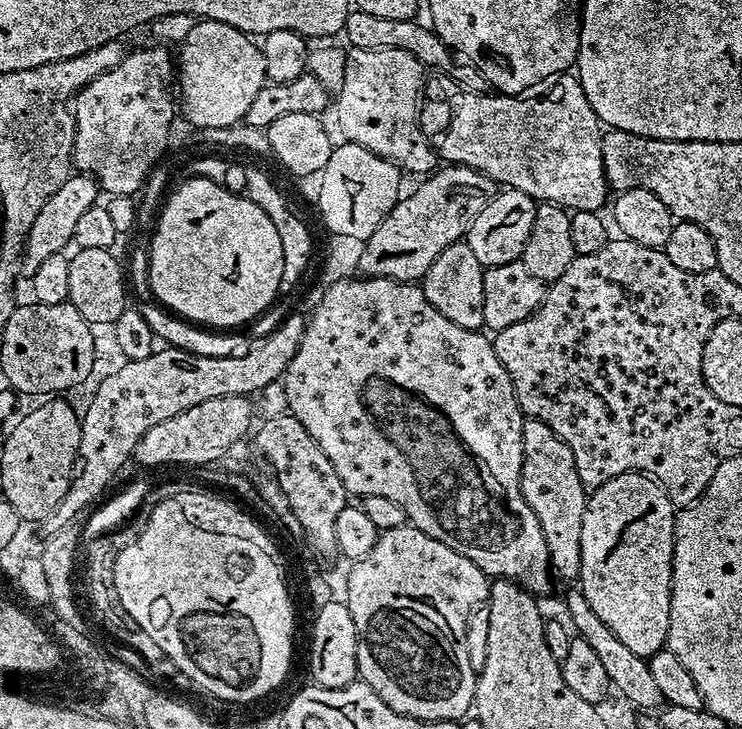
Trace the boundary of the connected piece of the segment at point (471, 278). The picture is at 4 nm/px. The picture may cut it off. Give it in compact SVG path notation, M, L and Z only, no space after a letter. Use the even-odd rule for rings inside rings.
M466 242L451 244L434 258L430 270L426 270L422 287L430 306L438 310L438 314L446 314L450 322L457 323L468 330L484 328L484 307L486 294L484 293L484 265L478 262L474 250Z

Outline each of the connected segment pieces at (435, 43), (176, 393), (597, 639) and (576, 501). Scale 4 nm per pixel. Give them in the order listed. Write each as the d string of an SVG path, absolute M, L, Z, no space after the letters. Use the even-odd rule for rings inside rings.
M353 9L346 22L342 24L342 30L346 32L348 44L358 49L378 49L378 48L398 48L406 50L407 53L414 54L420 64L426 68L438 66L441 71L448 71L448 74L463 85L464 88L472 92L485 92L489 89L489 82L482 73L472 64L459 62L460 64L449 68L454 59L453 53L447 44L437 38L431 27L418 23L417 19L390 19L375 17L374 14L367 14L366 11Z
M302 315L288 316L269 336L257 339L241 356L210 357L190 353L184 348L157 347L150 358L126 360L122 370L103 378L92 388L88 409L80 416L80 455L72 484L62 502L42 522L45 533L51 534L66 526L79 512L87 513L101 499L108 483L120 472L127 460L133 459L138 442L150 426L190 410L210 398L227 396L251 397L279 381L302 342L306 320ZM93 503L93 504L92 504ZM92 504L92 505L91 505ZM89 507L89 508L88 508Z
M572 586L564 596L564 608L568 611L566 620L574 629L575 635L579 639L590 642L591 648L596 651L597 657L602 661L602 667L606 669L606 678L613 689L620 691L619 695L629 704L638 710L659 709L665 703L662 690L658 690L656 679L650 674L650 666L647 659L638 654L634 654L620 639L614 635L614 630L594 614L594 609L590 607L590 602L580 593L579 587Z
M528 418L522 430L522 494L546 534L548 557L552 562L553 573L557 577L575 581L580 575L582 566L582 514L588 505L588 496L582 478L574 466L574 454L546 422Z

